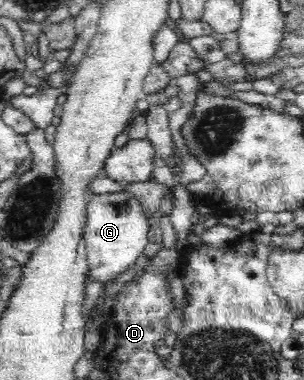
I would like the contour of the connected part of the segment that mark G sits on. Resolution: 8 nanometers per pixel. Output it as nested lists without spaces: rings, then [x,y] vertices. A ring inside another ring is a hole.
[[[131,193],[95,195],[87,205],[84,240],[87,250],[88,277],[103,287],[132,267],[149,243],[151,227],[139,201]]]

